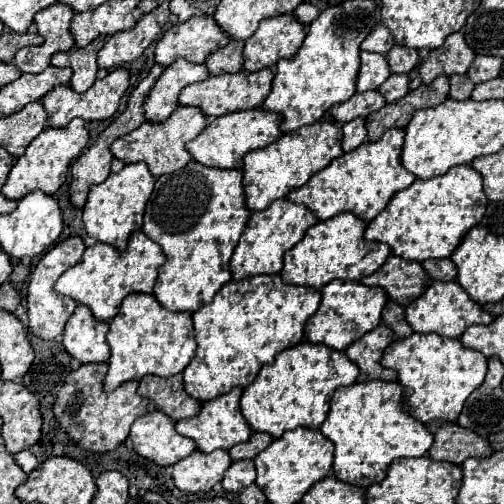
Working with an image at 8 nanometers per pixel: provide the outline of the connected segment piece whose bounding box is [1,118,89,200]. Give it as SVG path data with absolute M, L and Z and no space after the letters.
M73 118L63 128L51 128L51 126L45 128L27 146L25 154L21 158L17 158L1 192L11 200L21 200L23 196L27 196L33 190L43 190L45 194L53 194L65 182L71 162L83 152L87 142L89 142L89 130L87 130L87 122L81 118Z

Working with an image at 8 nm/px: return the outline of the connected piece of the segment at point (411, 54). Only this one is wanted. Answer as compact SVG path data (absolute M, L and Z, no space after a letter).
M393 46L391 52L387 54L391 72L397 74L409 74L417 62L419 62L419 54L415 48L407 48L407 46Z

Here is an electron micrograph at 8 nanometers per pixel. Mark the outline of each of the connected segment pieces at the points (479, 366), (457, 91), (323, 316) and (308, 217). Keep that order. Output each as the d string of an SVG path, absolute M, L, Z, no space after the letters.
M411 334L409 338L399 338L383 352L383 366L397 370L399 384L403 386L403 398L407 410L421 422L431 422L437 418L455 422L459 412L463 410L469 394L483 382L487 374L487 358L477 350L467 350L459 338L443 338L439 334Z
M459 74L451 76L449 82L451 82L451 92L449 92L449 96L455 98L455 100L465 100L465 98L469 98L471 92L473 92L473 86L475 86L467 76L459 76Z
M333 280L321 290L323 300L315 316L311 316L307 324L307 340L315 344L325 344L329 348L345 350L349 344L359 340L365 332L379 326L381 312L387 304L387 292L379 286L365 286L361 282L345 282L345 280Z
M289 198L275 200L275 204L267 206L265 210L253 212L231 258L233 278L241 280L247 276L257 276L257 274L279 274L283 268L283 254L291 250L303 238L305 230L317 222L319 218L309 208L299 206L291 202Z

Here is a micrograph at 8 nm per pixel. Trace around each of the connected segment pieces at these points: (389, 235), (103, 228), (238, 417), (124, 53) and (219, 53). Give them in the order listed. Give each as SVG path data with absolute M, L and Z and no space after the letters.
M469 164L455 166L429 180L417 178L409 188L395 194L387 208L367 224L365 238L389 244L393 254L405 260L423 262L427 258L447 258L459 246L463 236L479 224L487 204L483 176Z
M143 162L125 164L121 172L111 174L99 186L91 186L87 202L83 206L83 224L87 234L97 242L105 242L123 250L127 246L127 238L131 236L131 232L141 230L143 226L143 212L153 192L153 186L155 186L155 178L149 172L147 164Z
M233 388L231 392L227 392L223 396L217 396L215 400L203 402L201 412L197 416L177 422L177 426L175 426L177 432L195 440L195 444L201 452L213 452L217 448L229 450L231 446L235 446L239 442L247 442L249 436L251 436L251 426L247 424L247 420L241 414L241 408L239 408L241 392L243 392L243 388Z
M157 12L143 14L141 20L131 30L117 32L115 36L109 36L103 50L97 52L97 64L99 68L111 70L125 62L137 60L145 48L159 40L161 36L161 24L157 22Z
M233 40L229 46L215 50L205 66L211 74L225 74L225 72L239 72L243 70L243 40Z

